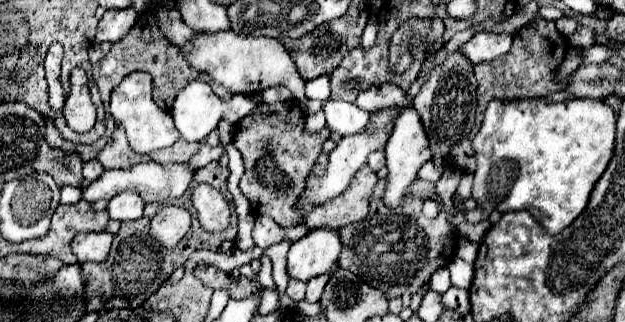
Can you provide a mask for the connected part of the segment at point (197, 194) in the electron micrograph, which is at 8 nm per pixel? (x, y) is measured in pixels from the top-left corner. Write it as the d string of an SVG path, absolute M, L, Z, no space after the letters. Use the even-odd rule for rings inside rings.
M197 184L191 194L197 218L207 232L221 232L229 226L231 206L229 200L209 184Z

